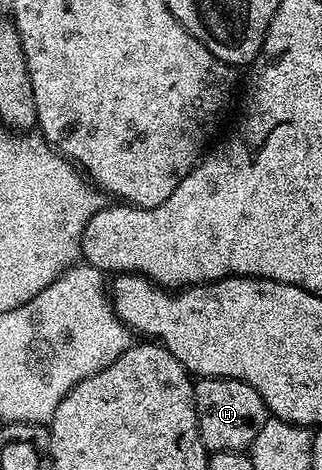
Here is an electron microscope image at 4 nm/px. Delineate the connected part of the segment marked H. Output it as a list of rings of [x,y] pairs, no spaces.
[[[224,376],[199,378],[194,381],[194,385],[199,433],[208,453],[242,452],[250,449],[253,438],[257,438],[257,430],[261,430],[265,419],[263,399],[257,390],[245,382]]]

